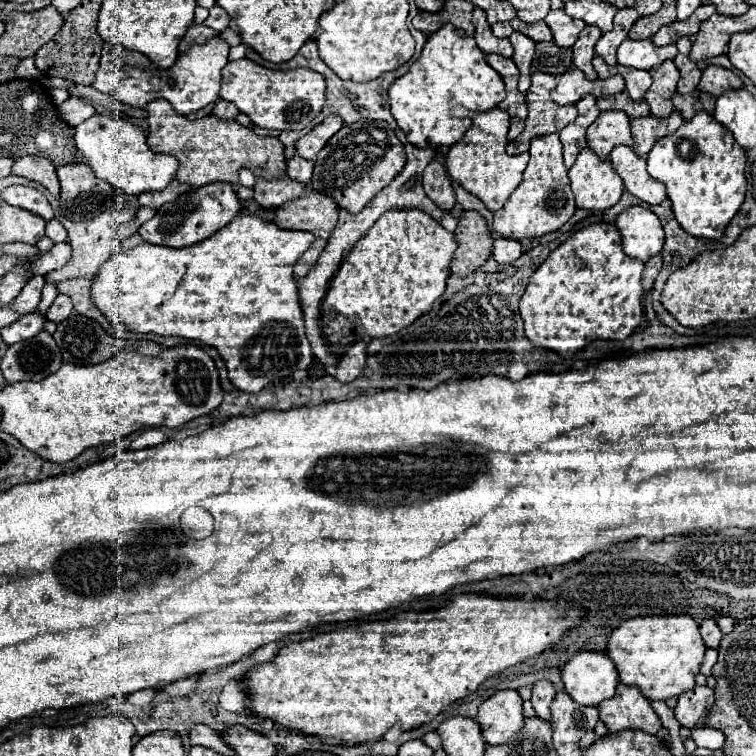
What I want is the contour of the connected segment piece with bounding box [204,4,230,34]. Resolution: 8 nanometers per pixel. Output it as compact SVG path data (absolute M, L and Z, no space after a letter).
M216 4L216 6L210 8L210 16L208 16L208 20L206 20L204 24L210 26L216 34L220 34L220 32L224 32L224 30L228 28L228 22L230 22L230 16L226 14L226 10L222 10L222 8Z

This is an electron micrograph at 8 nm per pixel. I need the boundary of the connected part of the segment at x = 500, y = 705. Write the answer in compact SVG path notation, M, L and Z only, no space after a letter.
M500 690L478 708L476 722L488 744L508 742L524 724L522 698L516 690Z

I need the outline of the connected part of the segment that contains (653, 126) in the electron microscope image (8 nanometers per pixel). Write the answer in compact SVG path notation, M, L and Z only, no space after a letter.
M672 112L668 118L656 118L656 116L646 116L646 118L636 118L632 120L632 138L634 138L634 144L632 144L632 150L646 158L648 152L652 150L654 142L658 138L664 138L672 132L676 132L680 126L682 126L682 116L678 112Z

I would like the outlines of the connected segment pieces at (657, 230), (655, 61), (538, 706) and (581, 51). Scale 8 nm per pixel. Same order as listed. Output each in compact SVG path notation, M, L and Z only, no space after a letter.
M632 206L616 216L614 226L622 236L622 248L628 256L646 262L660 254L664 246L664 230L652 210Z
M626 38L618 48L618 64L650 70L664 60L670 60L676 56L676 44L668 46L654 46L652 40L630 40Z
M546 680L536 682L536 684L532 686L532 698L530 698L530 702L532 702L538 718L550 720L550 702L554 700L554 696L556 696L556 690L554 690L554 686L552 686L550 682L546 682Z
M586 26L576 44L572 46L572 52L574 52L574 64L576 68L580 68L588 80L596 80L596 70L592 68L592 58L594 58L594 44L596 40L602 36L602 30L594 28L594 26Z

